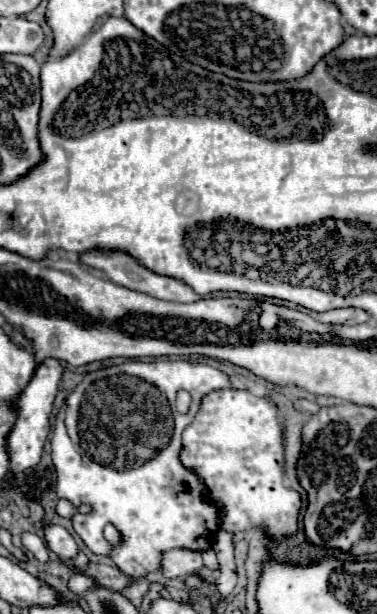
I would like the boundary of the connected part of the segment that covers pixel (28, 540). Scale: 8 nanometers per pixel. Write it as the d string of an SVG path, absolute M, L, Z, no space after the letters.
M25 532L22 534L21 540L23 547L39 562L45 563L49 560L49 549L45 541L38 535L31 532Z

